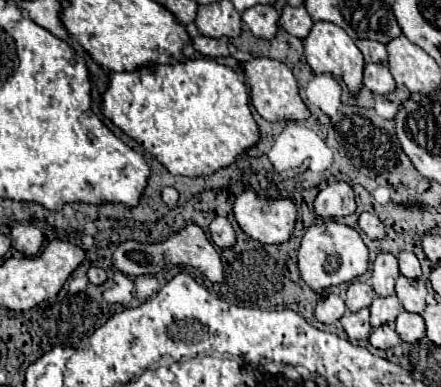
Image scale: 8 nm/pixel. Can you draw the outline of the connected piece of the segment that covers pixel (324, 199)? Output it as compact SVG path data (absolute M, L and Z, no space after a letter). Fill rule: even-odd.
M337 181L319 191L315 199L315 213L321 217L345 217L355 213L355 193L345 181Z

